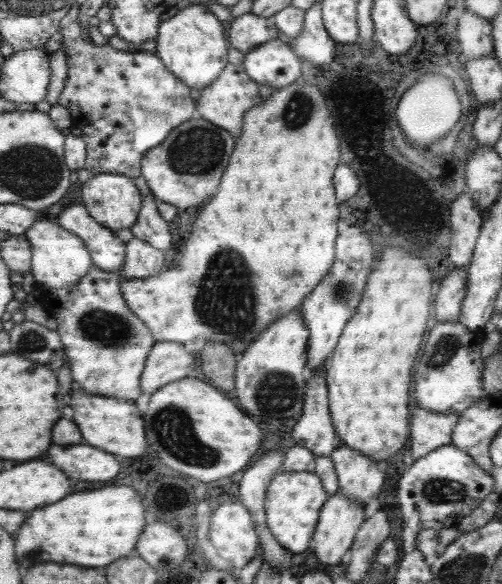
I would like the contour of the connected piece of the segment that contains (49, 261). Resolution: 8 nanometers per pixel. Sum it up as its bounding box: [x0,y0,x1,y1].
[24,217,94,290]

